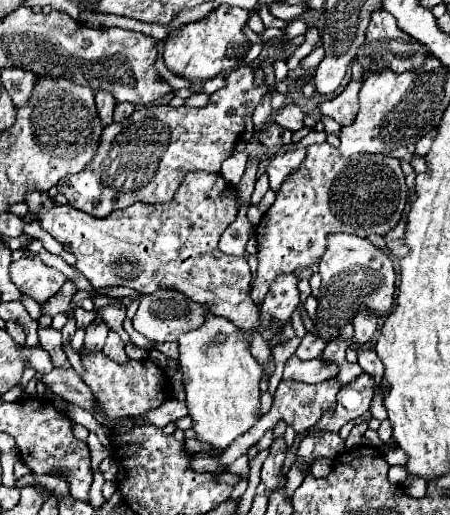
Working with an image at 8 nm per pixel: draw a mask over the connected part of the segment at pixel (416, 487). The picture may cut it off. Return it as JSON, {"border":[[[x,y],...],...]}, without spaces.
{"border":[[[409,476],[405,483],[405,488],[407,489],[407,493],[413,497],[420,499],[426,495],[427,492],[427,482],[417,476]]]}

